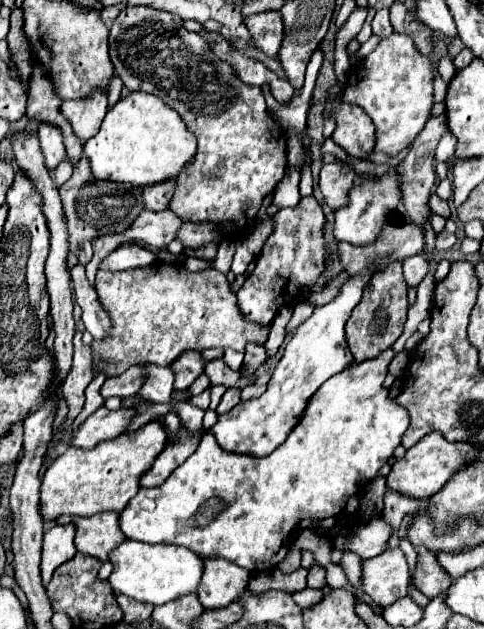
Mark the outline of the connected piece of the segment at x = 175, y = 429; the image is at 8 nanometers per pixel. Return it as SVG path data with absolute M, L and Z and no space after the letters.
M174 412L168 413L164 417L164 423L168 429L168 438L171 443L176 442L176 436L180 430L181 424L179 417Z

